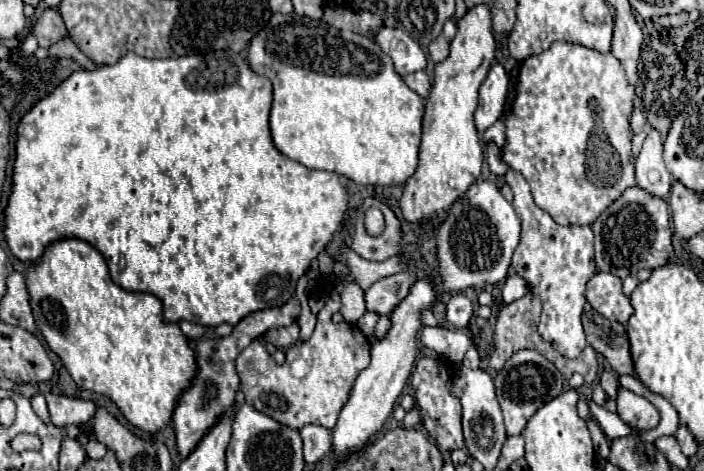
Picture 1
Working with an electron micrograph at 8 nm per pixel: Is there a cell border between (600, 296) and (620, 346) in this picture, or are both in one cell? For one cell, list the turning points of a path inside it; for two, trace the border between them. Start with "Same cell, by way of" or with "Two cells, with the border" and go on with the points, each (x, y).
Two cells, with the border (587, 304), (590, 304), (606, 319), (620, 322), (625, 326)

